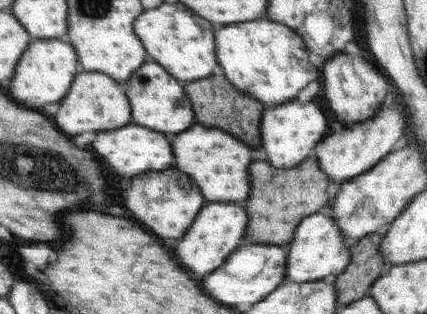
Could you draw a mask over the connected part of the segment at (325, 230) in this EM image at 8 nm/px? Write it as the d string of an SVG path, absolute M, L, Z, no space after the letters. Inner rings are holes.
M321 213L310 214L294 230L293 242L287 248L286 279L291 282L315 282L332 279L350 264L350 245L333 218Z

